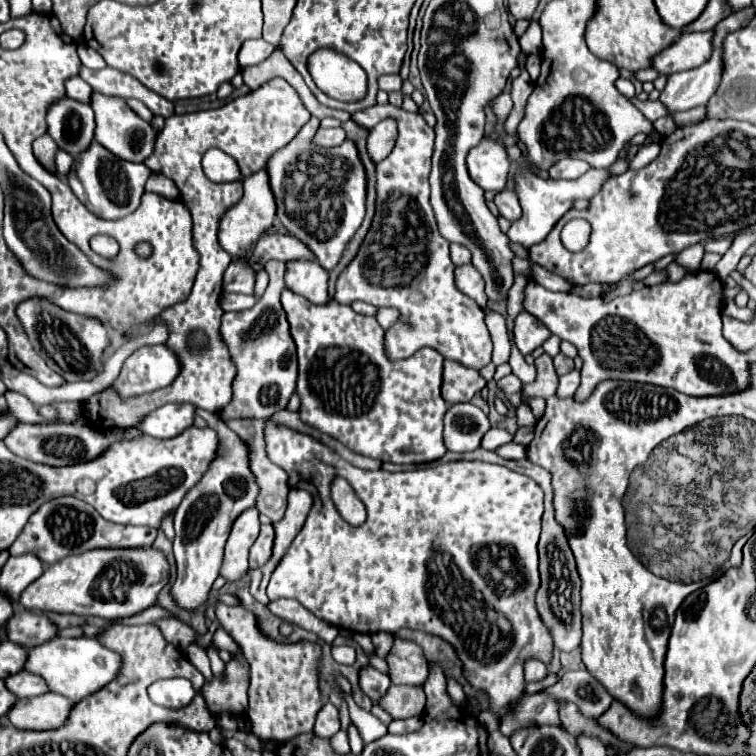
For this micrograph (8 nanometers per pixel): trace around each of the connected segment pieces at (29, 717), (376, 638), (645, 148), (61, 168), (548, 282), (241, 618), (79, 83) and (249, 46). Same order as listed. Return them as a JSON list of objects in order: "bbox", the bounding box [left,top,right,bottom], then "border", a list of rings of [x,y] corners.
[{"bbox":[7,693,71,731],"border":[[[43,693],[31,699],[17,699],[15,705],[9,709],[7,717],[17,729],[31,729],[31,731],[45,731],[57,729],[65,723],[71,701],[57,693]]]},{"bbox":[371,632,393,659],"border":[[[377,632],[371,635],[372,642],[376,649],[376,654],[385,659],[393,646],[393,636],[389,633]]]},{"bbox":[631,143,659,169],"border":[[[651,143],[651,145],[641,145],[641,149],[637,151],[637,155],[631,161],[631,169],[641,169],[647,163],[651,163],[655,157],[659,155],[659,143]]]},{"bbox":[55,149,73,176],"border":[[[58,149],[55,155],[55,164],[57,174],[65,176],[67,173],[69,173],[69,171],[71,171],[71,165],[73,165],[73,157],[67,152]]]},{"bbox":[531,261,573,291],"border":[[[531,261],[531,275],[533,275],[533,281],[535,281],[535,283],[543,285],[543,287],[549,289],[549,291],[571,291],[571,287],[573,287],[571,283],[567,283],[567,281],[561,279],[559,275],[547,271],[545,267],[541,267],[541,265],[537,265],[537,263],[533,263],[533,261]]]},{"bbox":[215,601,323,741],"border":[[[215,601],[215,615],[221,627],[235,639],[241,647],[245,659],[251,665],[251,687],[249,687],[249,719],[251,731],[261,739],[287,741],[303,733],[313,733],[317,713],[323,707],[319,691],[319,661],[321,645],[311,641],[299,643],[279,643],[267,637],[255,613],[243,607],[227,607]]]},{"bbox":[65,75,89,101],"border":[[[75,75],[73,79],[69,77],[65,81],[65,91],[69,97],[73,97],[77,101],[89,101],[89,85],[79,75]]]},{"bbox":[239,39,275,67],"border":[[[249,39],[243,43],[243,47],[239,51],[239,67],[257,65],[257,63],[265,61],[273,51],[275,51],[275,47],[271,47],[271,43],[267,43],[267,41]]]}]

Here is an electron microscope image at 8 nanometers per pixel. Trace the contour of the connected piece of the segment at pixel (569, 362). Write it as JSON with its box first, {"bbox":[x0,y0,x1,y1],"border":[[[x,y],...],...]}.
{"bbox":[555,353,573,375],"border":[[[559,353],[559,355],[555,357],[555,369],[557,369],[557,375],[569,373],[569,371],[573,369],[573,359],[569,359],[569,357],[565,357],[563,353]]]}

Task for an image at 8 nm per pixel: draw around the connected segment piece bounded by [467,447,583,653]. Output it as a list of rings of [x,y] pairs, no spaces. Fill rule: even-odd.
[[[483,447],[469,451],[467,459],[479,459],[479,461],[491,461],[491,463],[499,463],[505,465],[517,473],[529,475],[531,479],[537,481],[537,485],[543,489],[545,493],[545,513],[543,513],[543,531],[541,531],[541,539],[539,539],[539,567],[541,567],[541,587],[537,591],[537,609],[541,611],[541,617],[545,619],[545,623],[551,627],[553,637],[555,637],[555,647],[559,651],[573,651],[575,647],[581,645],[581,613],[579,613],[579,589],[581,589],[581,579],[579,579],[579,571],[577,571],[577,563],[573,557],[573,551],[569,547],[569,539],[565,533],[565,527],[555,519],[555,507],[553,507],[553,487],[551,487],[551,473],[545,471],[543,467],[523,459],[523,461],[507,461],[503,457],[499,457],[497,453],[491,453]]]

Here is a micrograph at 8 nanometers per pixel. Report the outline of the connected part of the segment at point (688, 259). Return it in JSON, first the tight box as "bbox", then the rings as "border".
{"bbox":[677,243,705,273],"border":[[[697,243],[693,247],[687,247],[683,253],[677,255],[677,263],[681,263],[683,267],[687,267],[691,273],[699,269],[699,263],[701,263],[701,257],[703,257],[705,249],[703,249],[703,243]]]}

